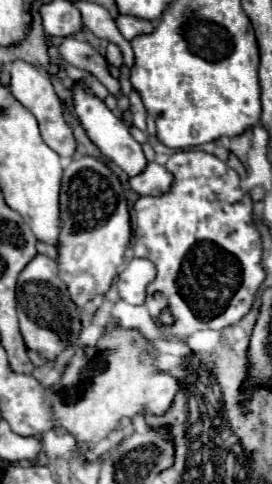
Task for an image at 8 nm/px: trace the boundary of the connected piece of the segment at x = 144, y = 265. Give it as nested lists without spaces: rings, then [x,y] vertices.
[[[132,258],[118,276],[118,292],[128,304],[144,304],[146,288],[156,278],[156,266],[146,258]]]

